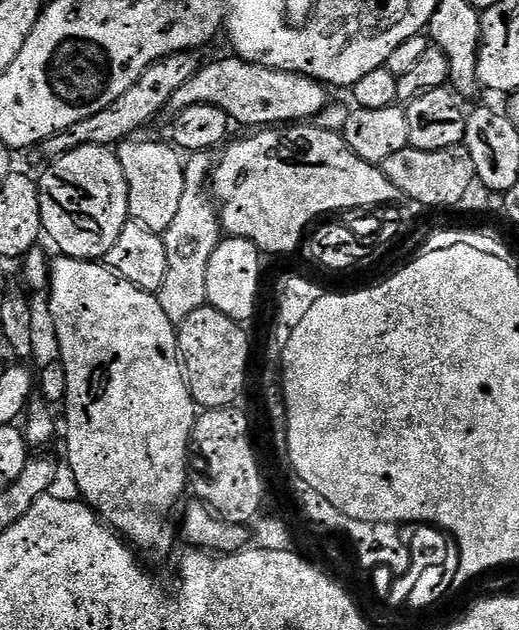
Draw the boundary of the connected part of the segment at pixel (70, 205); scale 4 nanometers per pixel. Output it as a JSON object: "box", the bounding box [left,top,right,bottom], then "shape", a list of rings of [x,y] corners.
{"box":[40,145,130,261],"shape":[[[81,145],[62,157],[49,162],[46,174],[40,177],[42,194],[42,227],[45,236],[58,244],[57,252],[67,257],[78,257],[81,261],[98,261],[112,251],[112,243],[120,239],[130,216],[130,192],[124,167],[120,167],[117,152],[108,145]]]}

